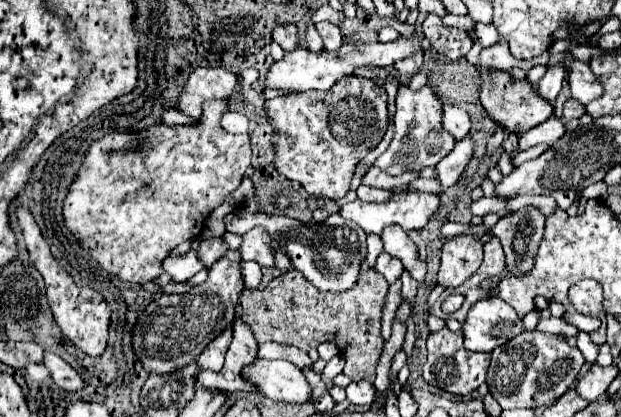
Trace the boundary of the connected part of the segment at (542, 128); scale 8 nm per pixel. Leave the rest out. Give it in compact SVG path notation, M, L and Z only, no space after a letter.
M551 114L549 120L545 120L545 124L539 124L535 126L533 130L527 130L527 132L521 134L519 140L519 150L510 154L510 162L513 165L513 160L517 153L525 151L530 147L539 144L545 143L549 146L553 146L567 132L565 124L561 118L557 118L555 114Z

